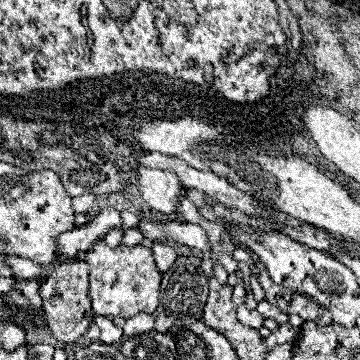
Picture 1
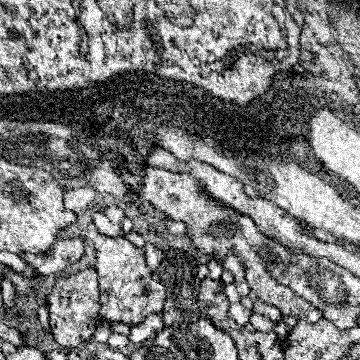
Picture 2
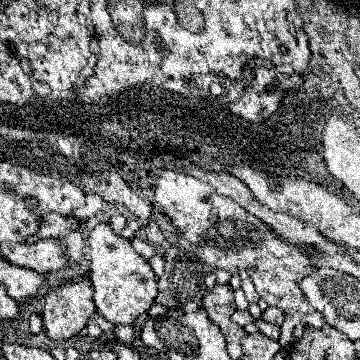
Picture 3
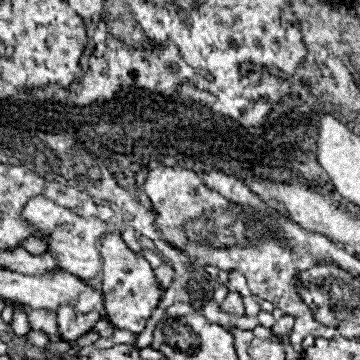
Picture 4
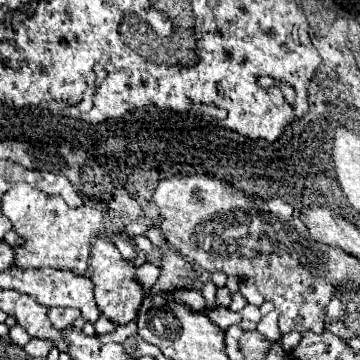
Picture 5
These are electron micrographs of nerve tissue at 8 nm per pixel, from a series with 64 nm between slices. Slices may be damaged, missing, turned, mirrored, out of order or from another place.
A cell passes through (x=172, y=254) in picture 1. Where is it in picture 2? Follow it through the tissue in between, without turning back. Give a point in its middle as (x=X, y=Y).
(x=155, y=256)

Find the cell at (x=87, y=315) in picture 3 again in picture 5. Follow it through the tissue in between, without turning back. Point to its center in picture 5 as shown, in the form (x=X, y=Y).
(x=61, y=318)

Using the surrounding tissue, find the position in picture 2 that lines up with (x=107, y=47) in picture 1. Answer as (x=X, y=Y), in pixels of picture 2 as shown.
(x=100, y=43)

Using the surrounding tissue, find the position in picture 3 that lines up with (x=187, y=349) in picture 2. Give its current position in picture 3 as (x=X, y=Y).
(x=180, y=345)

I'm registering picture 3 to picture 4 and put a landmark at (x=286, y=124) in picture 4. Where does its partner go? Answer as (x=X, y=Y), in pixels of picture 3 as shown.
(x=297, y=130)

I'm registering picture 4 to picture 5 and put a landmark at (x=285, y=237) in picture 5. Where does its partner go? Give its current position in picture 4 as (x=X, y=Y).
(x=274, y=231)

